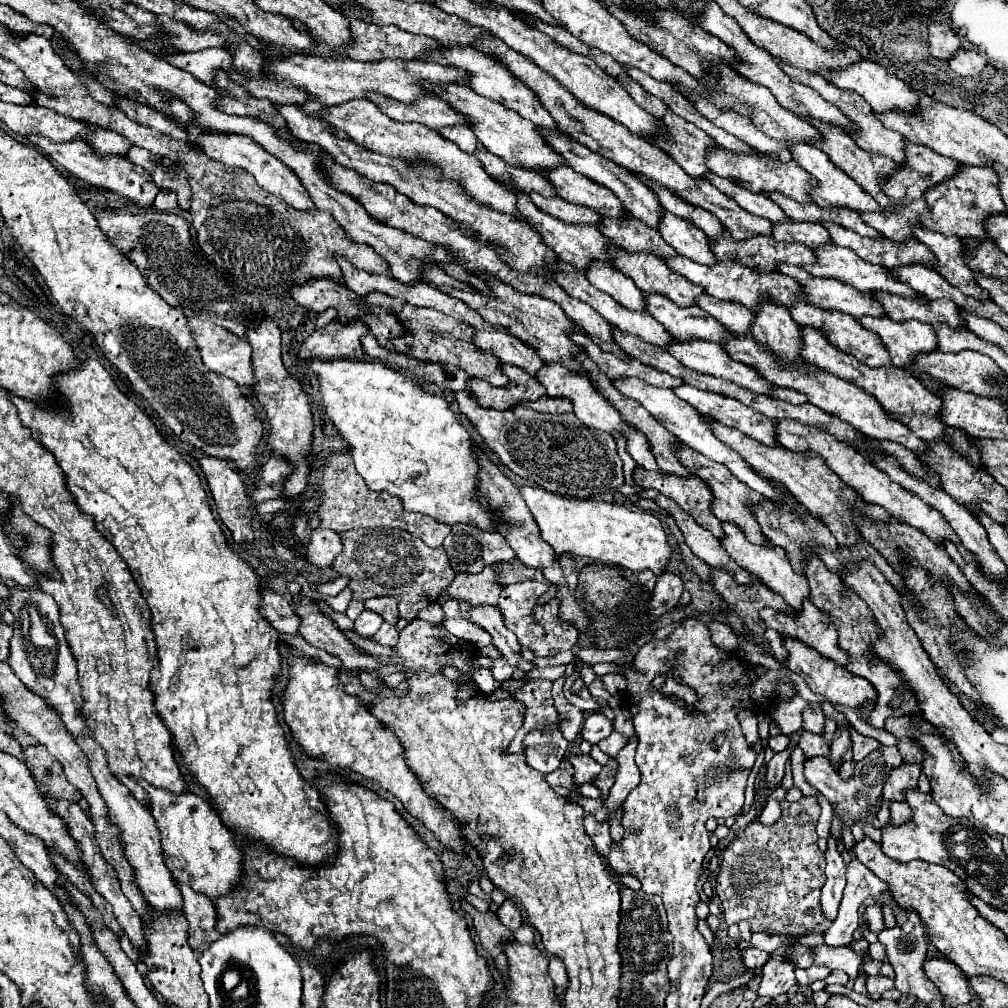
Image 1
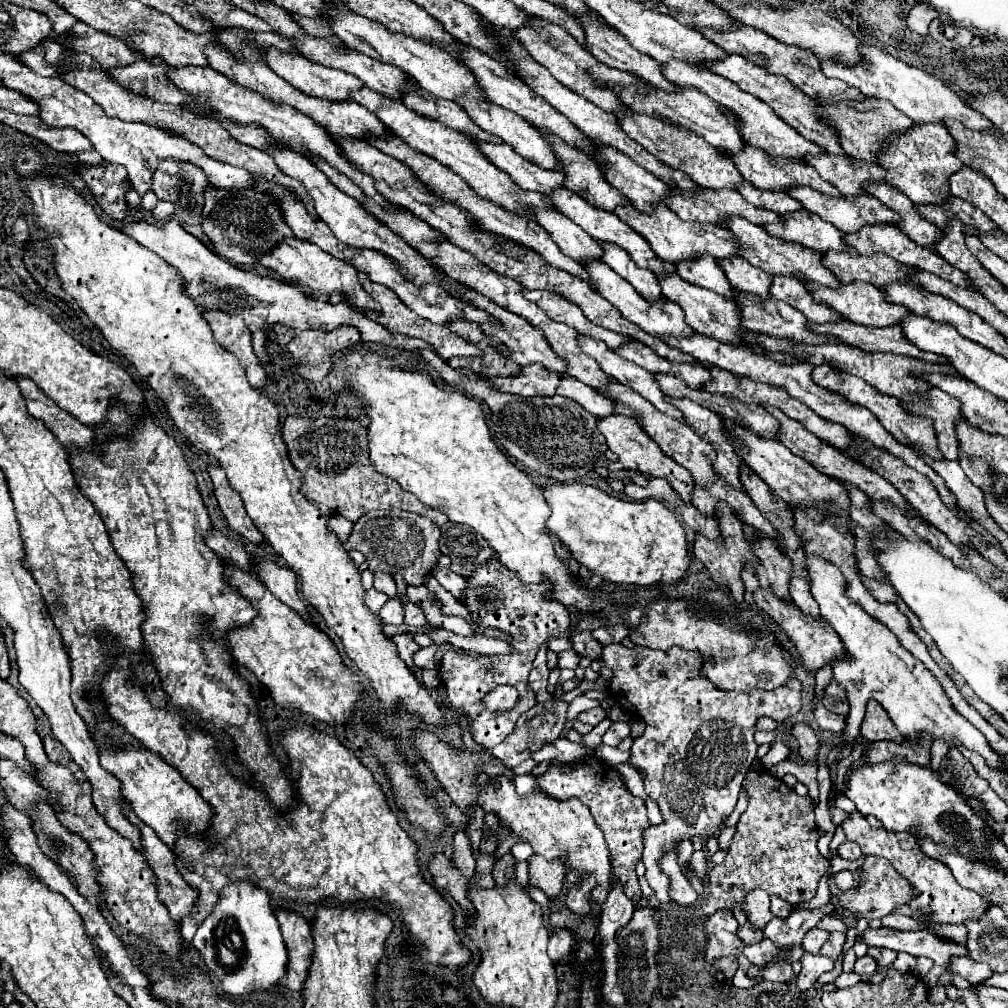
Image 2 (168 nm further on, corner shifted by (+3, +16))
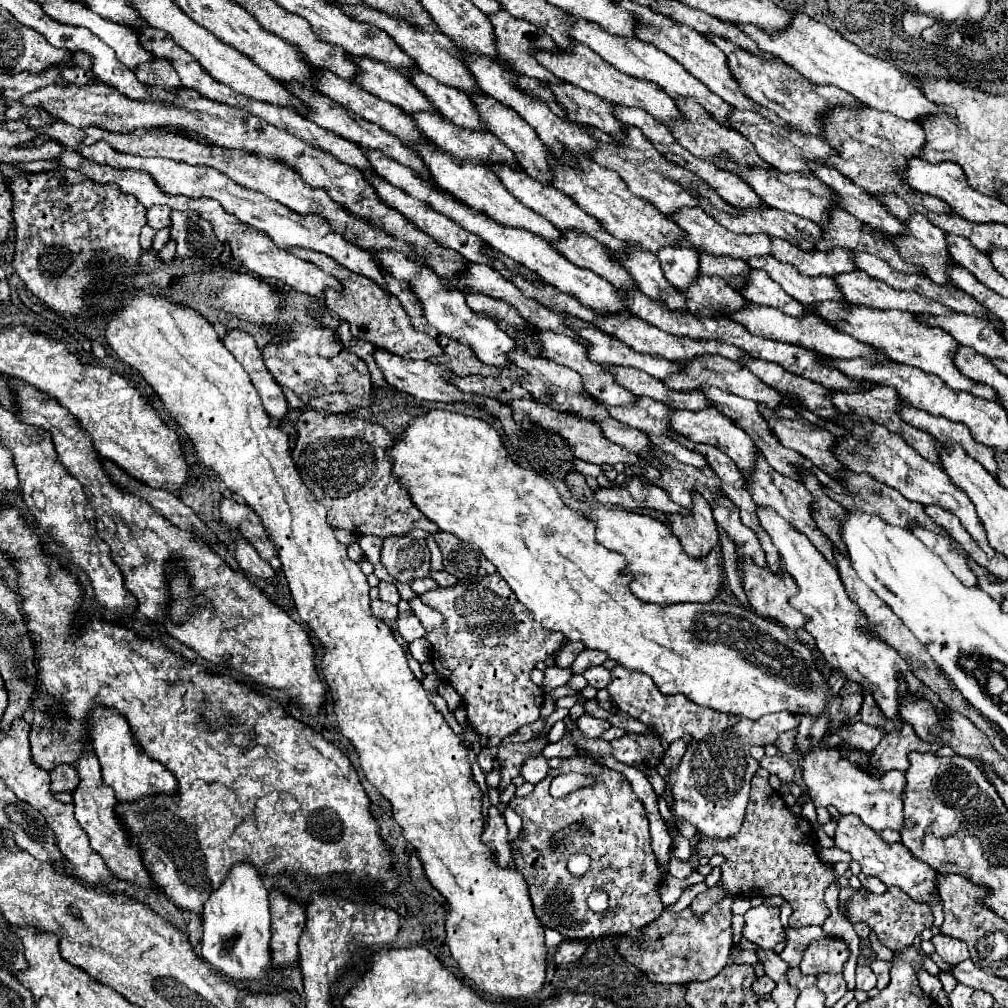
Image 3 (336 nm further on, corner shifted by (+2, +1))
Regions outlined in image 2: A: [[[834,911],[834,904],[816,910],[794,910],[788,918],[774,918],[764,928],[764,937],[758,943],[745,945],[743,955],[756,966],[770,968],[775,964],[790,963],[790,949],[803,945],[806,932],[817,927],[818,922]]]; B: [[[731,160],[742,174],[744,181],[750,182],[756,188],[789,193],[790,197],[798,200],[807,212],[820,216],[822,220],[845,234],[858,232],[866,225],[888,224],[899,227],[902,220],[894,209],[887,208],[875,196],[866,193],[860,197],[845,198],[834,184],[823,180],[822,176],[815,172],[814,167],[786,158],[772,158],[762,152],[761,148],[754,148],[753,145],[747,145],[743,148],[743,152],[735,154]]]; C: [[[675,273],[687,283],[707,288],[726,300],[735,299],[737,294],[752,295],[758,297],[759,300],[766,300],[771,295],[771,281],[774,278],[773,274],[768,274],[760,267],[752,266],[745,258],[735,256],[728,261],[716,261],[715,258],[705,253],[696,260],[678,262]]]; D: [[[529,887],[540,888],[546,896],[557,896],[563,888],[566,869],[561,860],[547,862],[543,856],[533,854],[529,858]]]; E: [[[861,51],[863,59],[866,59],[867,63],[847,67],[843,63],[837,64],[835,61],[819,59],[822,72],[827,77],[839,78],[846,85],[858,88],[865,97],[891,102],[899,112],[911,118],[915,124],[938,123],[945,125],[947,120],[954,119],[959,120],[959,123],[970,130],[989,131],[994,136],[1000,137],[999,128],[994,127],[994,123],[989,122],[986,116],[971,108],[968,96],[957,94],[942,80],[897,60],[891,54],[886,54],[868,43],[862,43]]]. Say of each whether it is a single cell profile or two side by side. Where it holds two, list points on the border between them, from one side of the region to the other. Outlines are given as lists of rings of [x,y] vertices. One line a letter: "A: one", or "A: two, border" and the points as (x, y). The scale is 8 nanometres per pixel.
A: two, border (765, 938), (767, 937), (776, 946), (778, 951), (762, 965)
B: two, border (789, 192), (794, 186), (801, 185), (811, 187), (832, 197), (842, 195)
C: two, border (719, 261), (719, 265), (725, 271), (726, 278), (737, 293)
D: one
E: one

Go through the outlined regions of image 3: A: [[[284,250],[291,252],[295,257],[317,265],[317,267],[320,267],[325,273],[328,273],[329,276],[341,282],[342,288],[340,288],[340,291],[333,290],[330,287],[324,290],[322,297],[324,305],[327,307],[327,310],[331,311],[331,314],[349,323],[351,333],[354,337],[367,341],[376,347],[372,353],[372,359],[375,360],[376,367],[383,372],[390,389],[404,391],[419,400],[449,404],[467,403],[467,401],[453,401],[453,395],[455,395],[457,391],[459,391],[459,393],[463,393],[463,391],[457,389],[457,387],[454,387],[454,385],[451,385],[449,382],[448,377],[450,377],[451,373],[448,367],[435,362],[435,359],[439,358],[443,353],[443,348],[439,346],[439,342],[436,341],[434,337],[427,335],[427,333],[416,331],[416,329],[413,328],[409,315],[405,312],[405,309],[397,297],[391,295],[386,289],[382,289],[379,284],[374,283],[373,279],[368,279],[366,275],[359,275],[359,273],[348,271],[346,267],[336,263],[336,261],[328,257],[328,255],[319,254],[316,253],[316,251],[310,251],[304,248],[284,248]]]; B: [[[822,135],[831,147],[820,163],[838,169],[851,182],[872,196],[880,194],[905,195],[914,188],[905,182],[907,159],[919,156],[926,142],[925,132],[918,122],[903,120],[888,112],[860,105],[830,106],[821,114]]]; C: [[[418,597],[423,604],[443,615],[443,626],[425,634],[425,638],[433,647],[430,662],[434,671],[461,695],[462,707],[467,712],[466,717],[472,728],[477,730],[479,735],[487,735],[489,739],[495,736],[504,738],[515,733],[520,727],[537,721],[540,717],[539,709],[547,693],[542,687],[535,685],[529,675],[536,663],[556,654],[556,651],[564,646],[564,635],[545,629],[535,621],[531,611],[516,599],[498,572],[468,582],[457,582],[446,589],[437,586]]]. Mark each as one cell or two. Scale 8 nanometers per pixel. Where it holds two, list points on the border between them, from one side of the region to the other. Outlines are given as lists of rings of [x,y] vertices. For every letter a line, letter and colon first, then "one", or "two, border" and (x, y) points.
A: two, border (376, 348), (382, 348), (408, 359), (432, 358), (434, 360)
B: one
C: one

